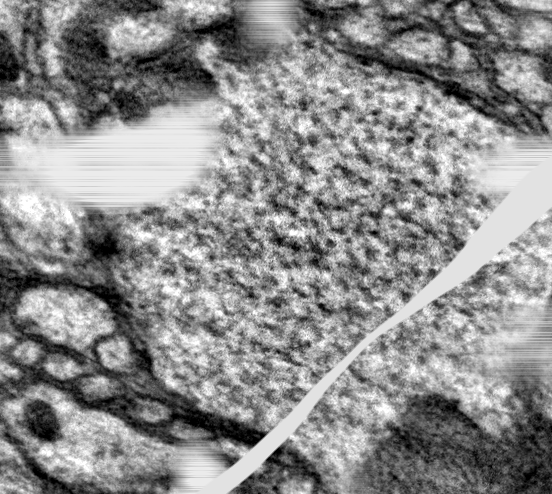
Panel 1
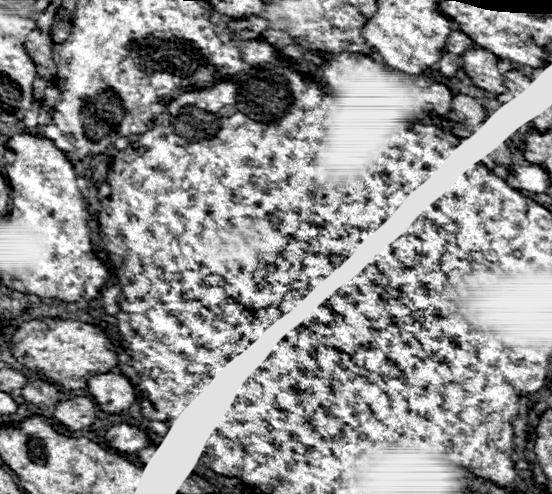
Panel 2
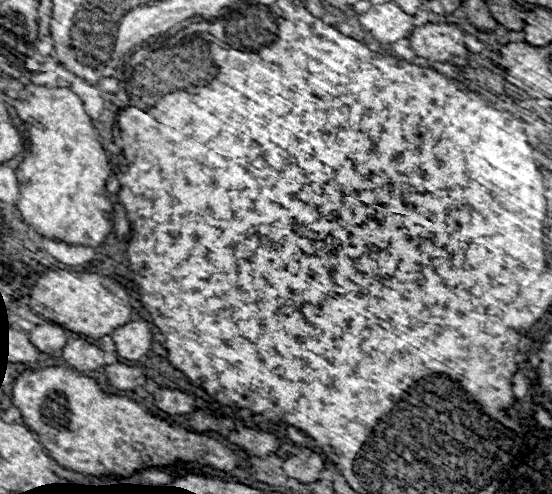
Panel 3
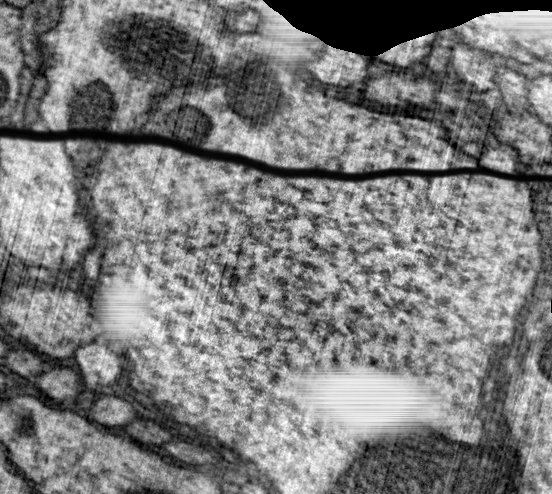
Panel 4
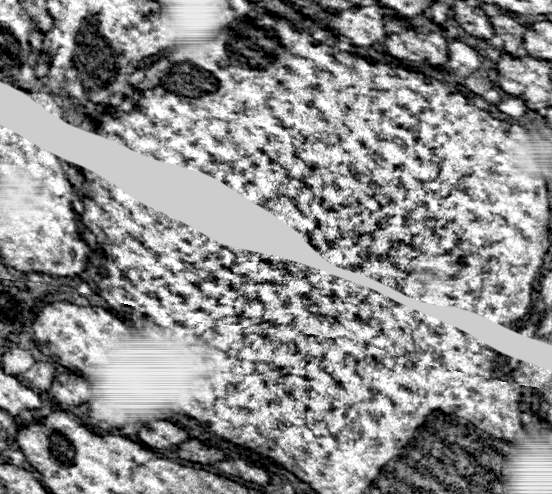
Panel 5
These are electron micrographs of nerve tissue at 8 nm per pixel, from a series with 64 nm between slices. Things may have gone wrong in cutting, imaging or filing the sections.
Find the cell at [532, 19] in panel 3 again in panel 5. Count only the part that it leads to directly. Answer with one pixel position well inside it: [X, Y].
[546, 42]

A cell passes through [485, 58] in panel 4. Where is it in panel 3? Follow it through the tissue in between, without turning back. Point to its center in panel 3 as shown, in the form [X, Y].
[476, 10]

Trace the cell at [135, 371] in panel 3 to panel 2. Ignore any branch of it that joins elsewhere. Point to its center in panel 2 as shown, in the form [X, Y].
[77, 414]

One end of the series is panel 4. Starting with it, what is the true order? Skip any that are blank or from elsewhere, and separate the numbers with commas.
4, 2, 5, 1, 3

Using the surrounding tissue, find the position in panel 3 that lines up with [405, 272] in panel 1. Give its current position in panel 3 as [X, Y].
[425, 265]

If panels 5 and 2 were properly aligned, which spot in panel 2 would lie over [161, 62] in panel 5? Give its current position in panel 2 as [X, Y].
[164, 104]

